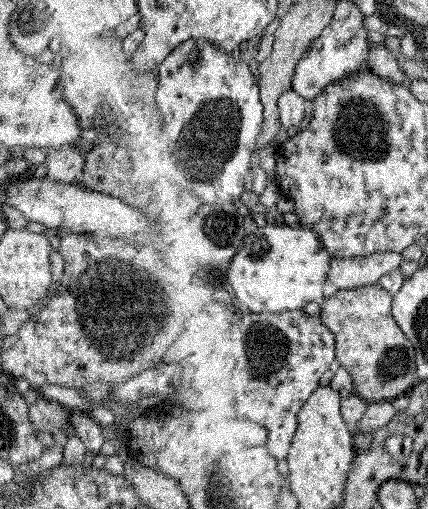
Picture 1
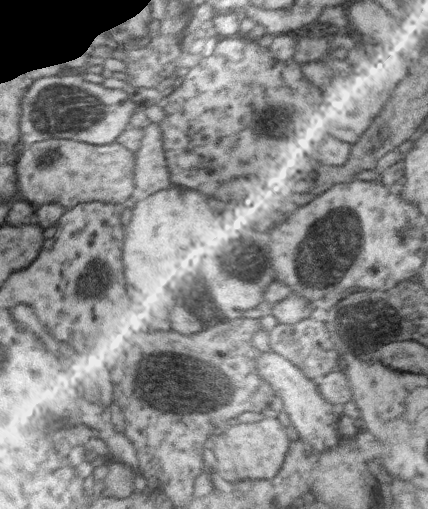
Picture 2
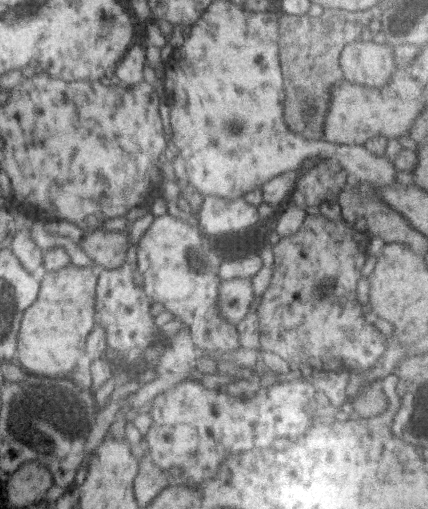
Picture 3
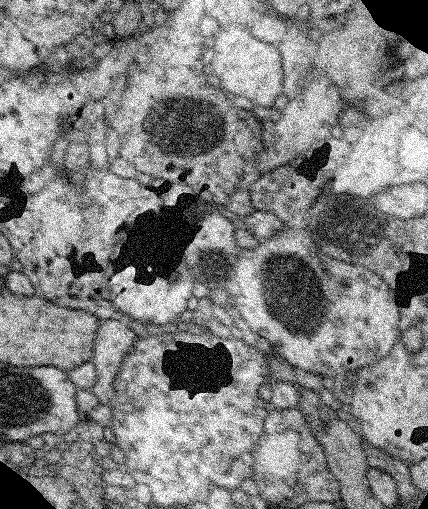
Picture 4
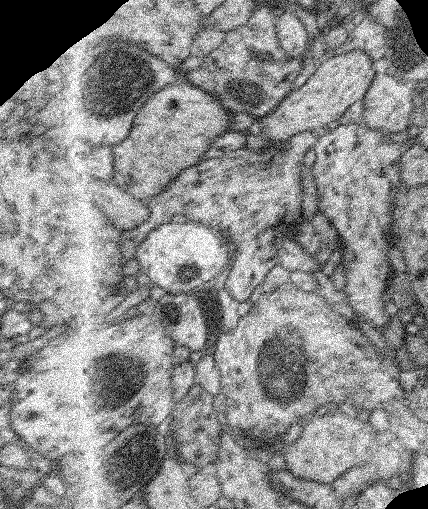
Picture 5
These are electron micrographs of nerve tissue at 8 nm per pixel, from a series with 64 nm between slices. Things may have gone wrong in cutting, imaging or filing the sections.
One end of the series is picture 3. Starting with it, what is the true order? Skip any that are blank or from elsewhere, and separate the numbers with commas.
3, 5, 4, 2, 1

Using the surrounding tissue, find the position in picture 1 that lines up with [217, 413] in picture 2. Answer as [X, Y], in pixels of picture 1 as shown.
[67, 285]

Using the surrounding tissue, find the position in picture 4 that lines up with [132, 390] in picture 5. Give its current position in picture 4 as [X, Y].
[295, 265]

